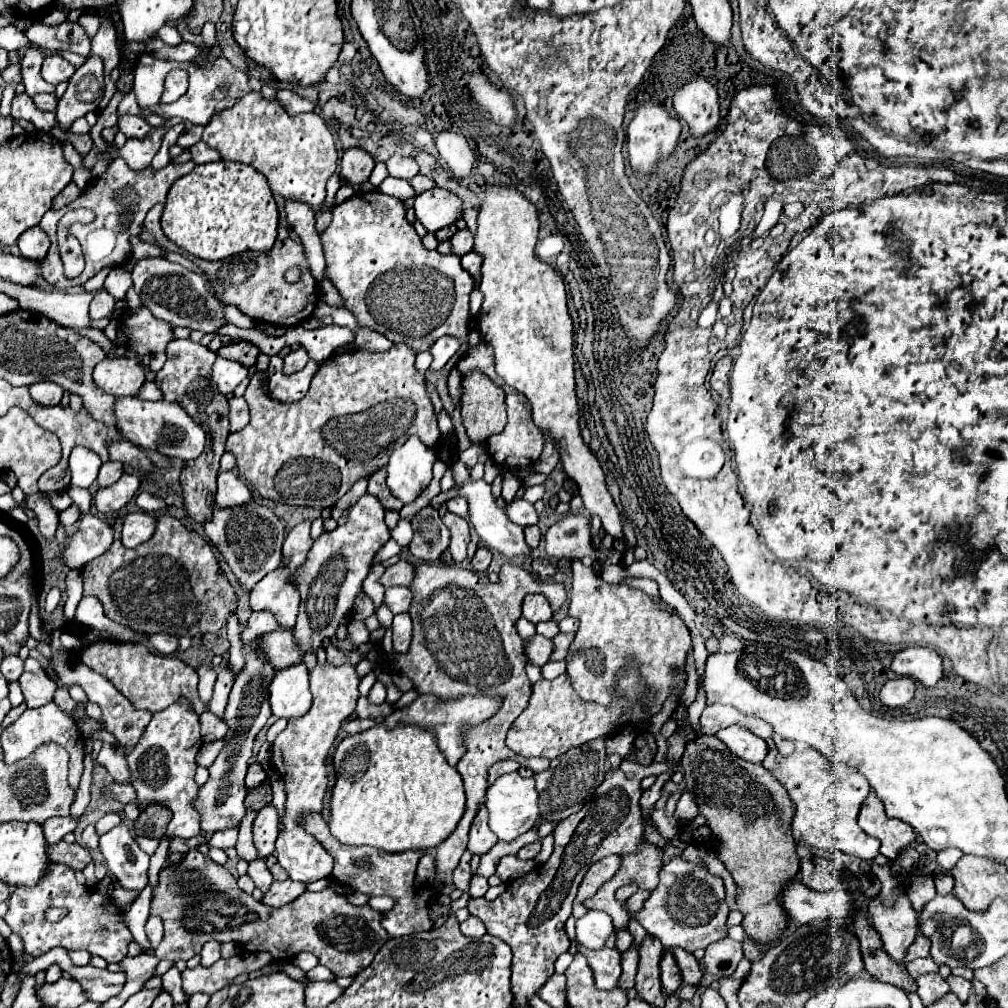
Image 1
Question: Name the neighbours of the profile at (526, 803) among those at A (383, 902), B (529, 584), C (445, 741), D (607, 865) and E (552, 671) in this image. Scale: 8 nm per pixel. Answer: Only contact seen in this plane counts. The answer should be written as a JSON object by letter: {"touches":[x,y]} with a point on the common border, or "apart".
{"A":"apart","B":{"touches":[484,794]},"C":"apart","D":"apart","E":"apart"}

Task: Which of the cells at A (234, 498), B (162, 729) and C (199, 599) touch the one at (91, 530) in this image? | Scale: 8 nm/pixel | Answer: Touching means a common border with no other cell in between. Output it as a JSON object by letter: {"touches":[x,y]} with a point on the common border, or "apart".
{"A":"apart","B":"apart","C":{"touches":[104,552]}}

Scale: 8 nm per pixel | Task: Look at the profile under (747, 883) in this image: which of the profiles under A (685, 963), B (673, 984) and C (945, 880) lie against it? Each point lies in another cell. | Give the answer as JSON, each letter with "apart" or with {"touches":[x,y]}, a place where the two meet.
{"A":"apart","B":"apart","C":"apart"}

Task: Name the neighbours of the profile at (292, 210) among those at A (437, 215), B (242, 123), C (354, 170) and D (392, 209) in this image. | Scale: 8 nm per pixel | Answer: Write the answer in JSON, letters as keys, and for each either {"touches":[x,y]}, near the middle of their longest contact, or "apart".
{"A":"apart","B":{"touches":[301,202]},"C":"apart","D":{"touches":[324,255]}}

